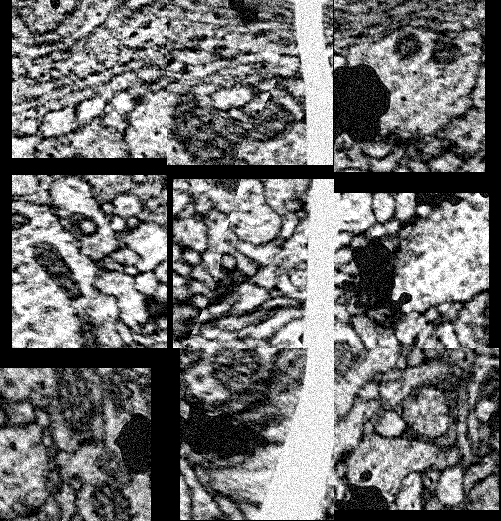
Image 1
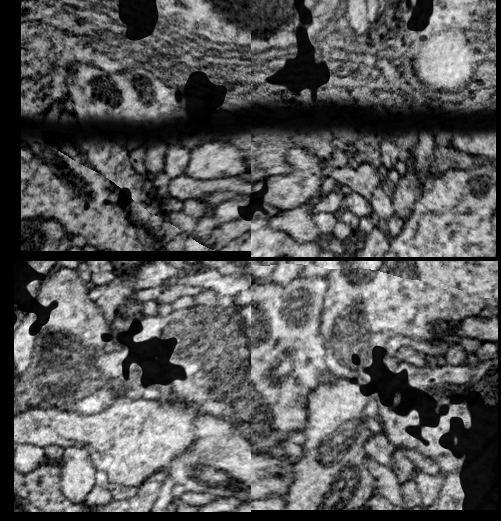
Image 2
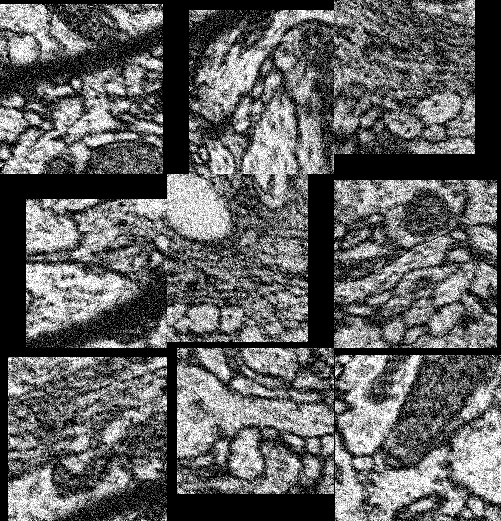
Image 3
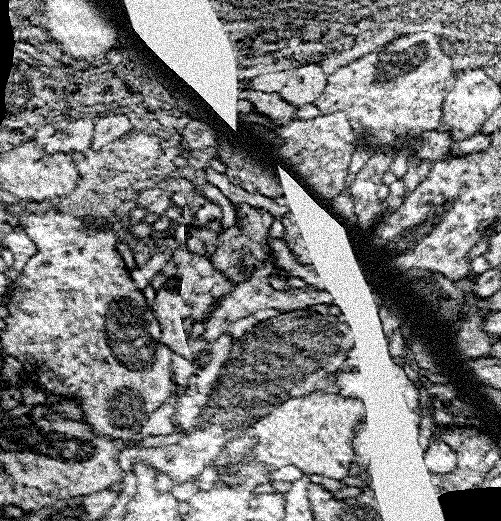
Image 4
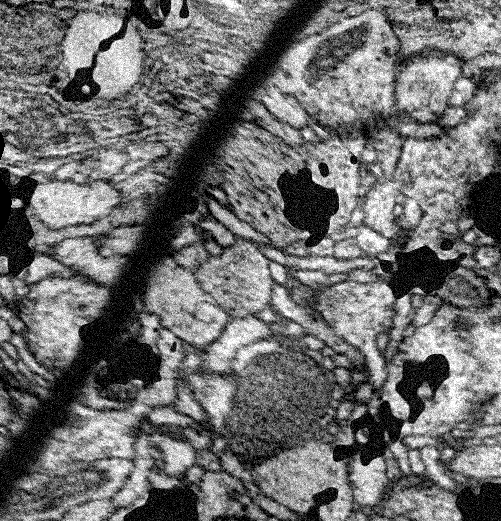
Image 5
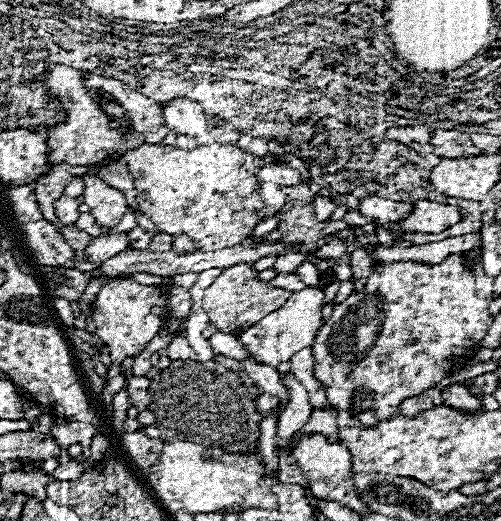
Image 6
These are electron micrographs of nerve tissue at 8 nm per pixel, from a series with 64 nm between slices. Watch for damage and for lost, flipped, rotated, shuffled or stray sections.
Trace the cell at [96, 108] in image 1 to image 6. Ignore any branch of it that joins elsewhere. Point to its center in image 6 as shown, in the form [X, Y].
[417, 138]

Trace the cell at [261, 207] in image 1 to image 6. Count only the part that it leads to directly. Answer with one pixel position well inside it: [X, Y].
[235, 300]

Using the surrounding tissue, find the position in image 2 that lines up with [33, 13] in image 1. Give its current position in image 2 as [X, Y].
[454, 57]

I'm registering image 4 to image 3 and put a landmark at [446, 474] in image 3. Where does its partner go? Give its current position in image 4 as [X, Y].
[263, 450]

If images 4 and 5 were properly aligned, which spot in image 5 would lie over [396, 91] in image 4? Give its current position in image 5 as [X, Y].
[347, 71]

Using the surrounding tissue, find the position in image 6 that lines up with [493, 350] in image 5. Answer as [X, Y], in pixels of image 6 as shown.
[28, 342]

